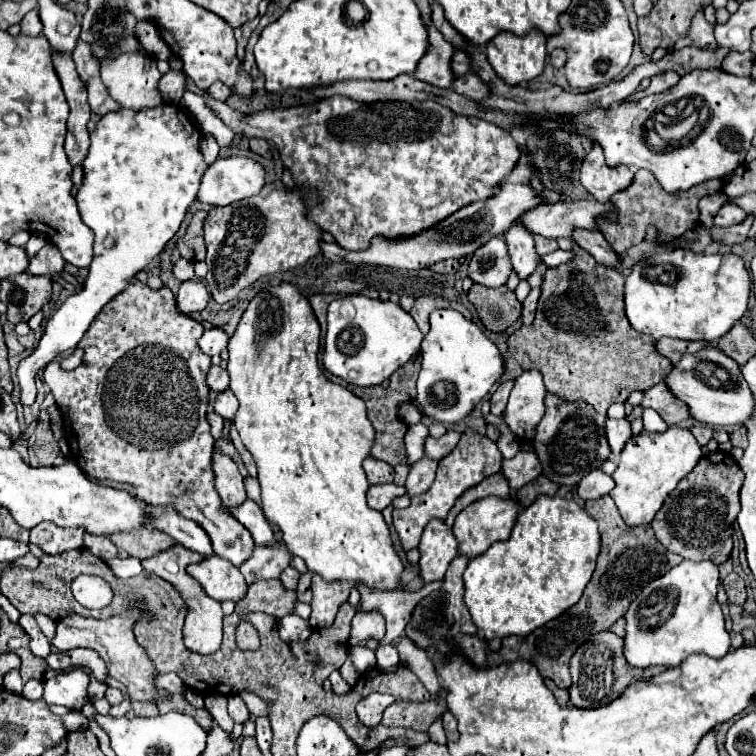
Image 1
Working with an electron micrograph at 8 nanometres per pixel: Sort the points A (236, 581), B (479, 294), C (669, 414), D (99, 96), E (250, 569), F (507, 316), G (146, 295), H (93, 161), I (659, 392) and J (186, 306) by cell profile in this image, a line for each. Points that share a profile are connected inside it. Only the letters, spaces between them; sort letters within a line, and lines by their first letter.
A
B F
C I
D
E
G
H
J

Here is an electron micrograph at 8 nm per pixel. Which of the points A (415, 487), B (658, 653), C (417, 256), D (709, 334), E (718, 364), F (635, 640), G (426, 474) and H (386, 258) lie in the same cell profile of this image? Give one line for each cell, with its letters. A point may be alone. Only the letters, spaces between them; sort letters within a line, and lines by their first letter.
A G
B F
C H
D
E

